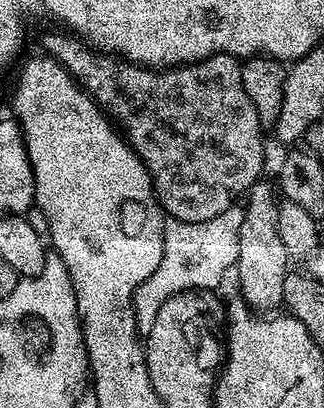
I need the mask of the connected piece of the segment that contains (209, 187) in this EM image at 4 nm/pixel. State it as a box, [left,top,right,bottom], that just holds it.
[42,32,264,223]

